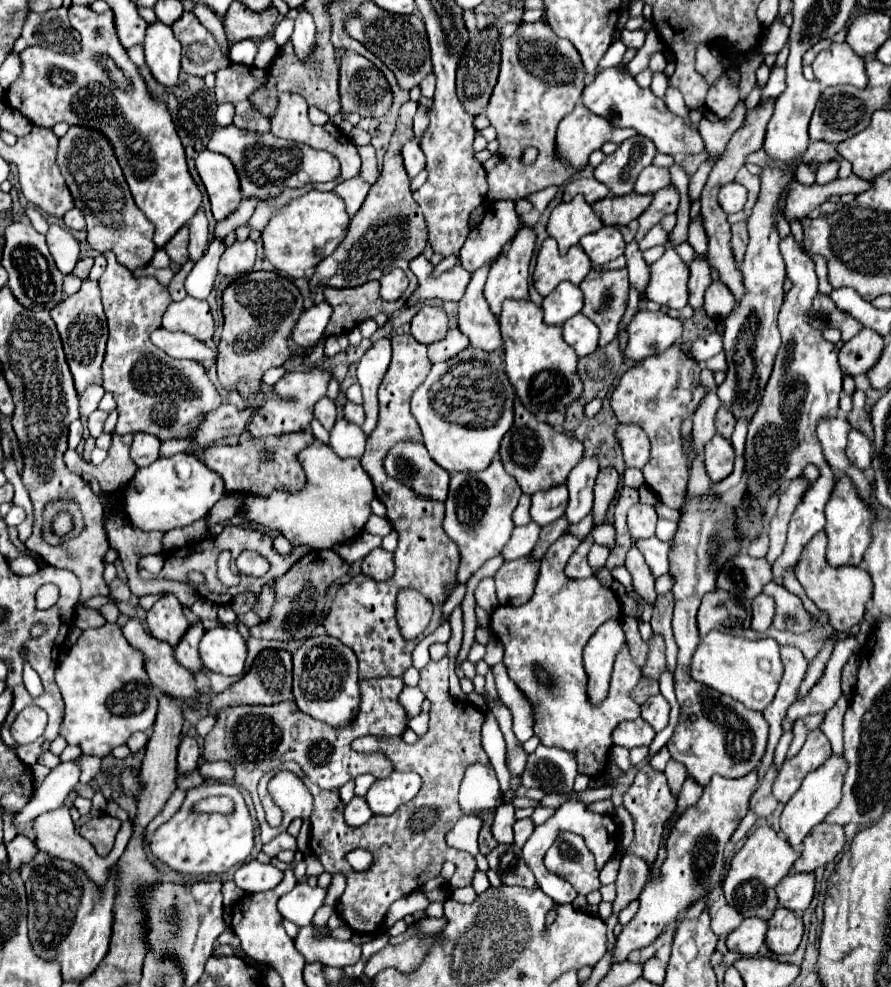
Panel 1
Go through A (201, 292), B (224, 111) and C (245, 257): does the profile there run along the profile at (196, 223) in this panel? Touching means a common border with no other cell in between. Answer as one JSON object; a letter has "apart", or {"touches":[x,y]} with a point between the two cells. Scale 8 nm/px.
{"A":{"touches":[205,251]},"B":"apart","C":"apart"}

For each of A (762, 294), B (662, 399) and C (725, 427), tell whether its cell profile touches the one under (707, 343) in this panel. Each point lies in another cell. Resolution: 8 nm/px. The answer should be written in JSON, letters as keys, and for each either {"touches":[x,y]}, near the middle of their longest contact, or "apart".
{"A":{"touches":[722,340]},"B":{"touches":[694,357]},"C":"apart"}

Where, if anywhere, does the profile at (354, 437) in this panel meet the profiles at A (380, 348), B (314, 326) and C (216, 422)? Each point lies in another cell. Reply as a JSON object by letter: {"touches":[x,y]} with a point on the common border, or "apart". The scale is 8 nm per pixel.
{"A":{"touches":[363,433]},"B":"apart","C":"apart"}

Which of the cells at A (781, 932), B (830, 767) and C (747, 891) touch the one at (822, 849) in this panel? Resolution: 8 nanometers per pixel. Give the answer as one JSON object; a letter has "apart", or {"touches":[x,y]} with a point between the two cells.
{"A":"apart","B":{"touches":[809,832]},"C":{"touches":[795,861]}}

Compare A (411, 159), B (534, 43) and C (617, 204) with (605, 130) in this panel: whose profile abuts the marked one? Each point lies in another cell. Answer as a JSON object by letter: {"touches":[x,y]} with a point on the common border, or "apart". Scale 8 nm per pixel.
{"A":"apart","B":{"touches":[555,140]},"C":"apart"}

